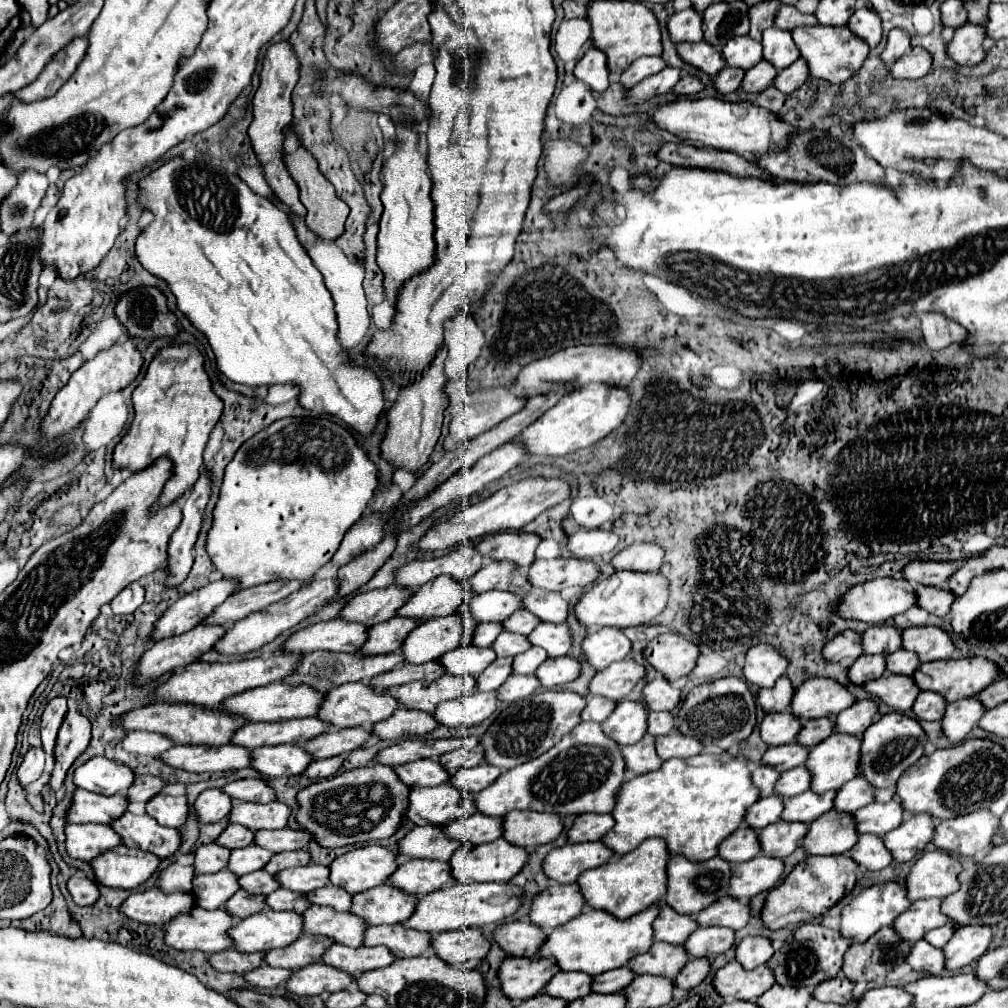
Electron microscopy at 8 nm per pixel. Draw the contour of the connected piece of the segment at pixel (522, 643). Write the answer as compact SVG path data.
M500 633L496 641L490 645L498 657L516 657L530 649L530 643L524 635L512 635L512 633Z

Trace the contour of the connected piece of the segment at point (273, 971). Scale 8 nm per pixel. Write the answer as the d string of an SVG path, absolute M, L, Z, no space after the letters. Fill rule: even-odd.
M260 965L258 969L244 973L244 981L250 987L268 989L268 987L276 987L276 985L284 983L290 975L292 975L290 969L276 969L276 967L270 967L270 965Z

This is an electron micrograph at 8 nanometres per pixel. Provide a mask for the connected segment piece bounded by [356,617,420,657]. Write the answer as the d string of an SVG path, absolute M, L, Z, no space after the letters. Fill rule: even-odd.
M392 617L384 623L378 623L376 627L368 629L368 639L364 645L356 651L362 657L374 657L374 655L388 655L400 651L400 643L404 643L406 635L420 625L416 619L404 619L404 617Z

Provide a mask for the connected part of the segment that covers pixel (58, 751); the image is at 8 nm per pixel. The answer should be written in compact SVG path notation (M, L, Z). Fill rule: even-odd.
M72 705L60 727L56 747L54 747L54 769L48 781L52 791L58 791L64 783L66 771L76 761L76 757L88 747L90 741L90 721Z

